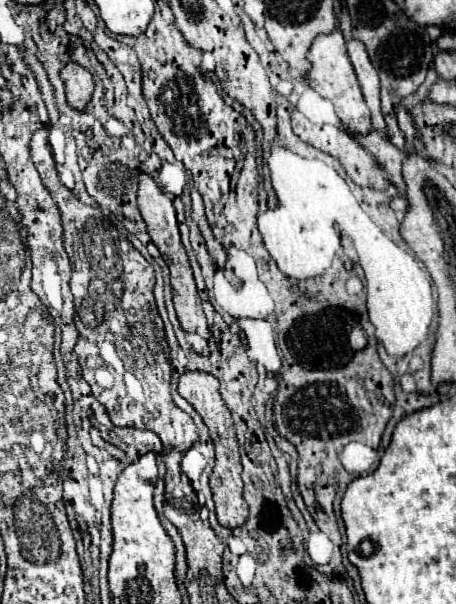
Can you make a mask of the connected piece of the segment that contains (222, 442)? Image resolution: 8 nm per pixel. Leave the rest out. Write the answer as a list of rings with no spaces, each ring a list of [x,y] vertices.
[[[186,371],[180,377],[178,383],[178,393],[198,411],[198,415],[204,419],[206,427],[210,429],[210,437],[216,445],[216,465],[210,475],[210,487],[214,493],[214,503],[216,503],[216,517],[222,527],[236,529],[242,523],[246,523],[248,507],[242,497],[242,463],[240,463],[240,449],[238,449],[238,439],[236,439],[236,427],[232,427],[232,415],[226,407],[226,403],[220,397],[218,391],[218,379],[210,373],[200,373],[200,371]]]

